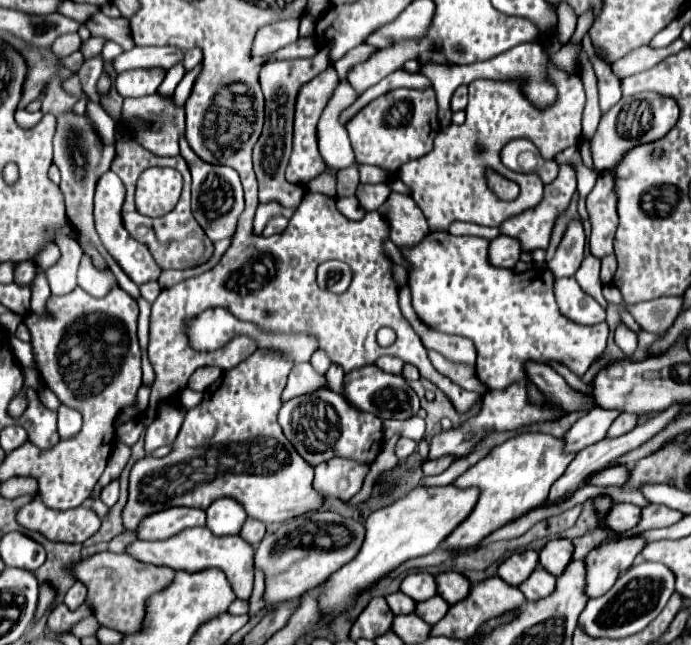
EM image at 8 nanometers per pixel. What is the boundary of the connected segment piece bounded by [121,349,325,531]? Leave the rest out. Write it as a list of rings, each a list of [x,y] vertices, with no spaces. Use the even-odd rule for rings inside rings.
[[[257,349],[237,367],[223,371],[223,375],[209,389],[205,389],[201,403],[185,413],[185,421],[179,437],[173,443],[173,451],[163,459],[143,457],[133,465],[129,475],[129,499],[121,513],[123,527],[127,531],[135,531],[145,515],[169,507],[185,505],[207,509],[219,497],[237,499],[249,517],[255,517],[263,523],[283,523],[321,509],[325,497],[313,489],[313,467],[295,451],[277,423],[281,393],[291,367],[293,361],[283,353]]]

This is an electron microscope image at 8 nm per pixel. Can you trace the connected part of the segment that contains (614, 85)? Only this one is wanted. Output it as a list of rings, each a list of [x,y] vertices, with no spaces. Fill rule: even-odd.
[[[588,33],[582,41],[583,49],[587,49],[587,57],[593,65],[593,71],[597,75],[597,87],[599,87],[599,103],[601,103],[601,111],[605,113],[611,105],[615,105],[621,99],[621,79],[613,75],[611,67],[607,63],[603,63],[601,59],[595,57],[593,45]]]

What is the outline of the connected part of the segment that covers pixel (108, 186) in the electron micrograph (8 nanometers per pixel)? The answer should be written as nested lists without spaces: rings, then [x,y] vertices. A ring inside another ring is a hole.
[[[113,171],[105,173],[99,179],[97,191],[95,191],[95,227],[97,227],[97,233],[99,233],[105,249],[113,255],[113,259],[121,265],[121,269],[129,275],[131,281],[135,281],[137,285],[143,285],[143,283],[149,283],[149,281],[157,281],[161,269],[153,261],[149,249],[143,247],[139,241],[135,241],[127,233],[127,229],[123,227],[123,219],[121,219],[123,201],[125,201],[125,187],[123,187],[123,183],[119,181],[119,177]]]

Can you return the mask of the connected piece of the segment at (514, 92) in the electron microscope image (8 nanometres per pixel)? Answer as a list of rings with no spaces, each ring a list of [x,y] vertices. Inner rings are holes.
[[[551,69],[551,77],[557,83],[559,97],[551,109],[539,111],[523,97],[521,89],[513,81],[473,81],[469,83],[469,105],[465,109],[467,119],[463,125],[449,125],[435,137],[433,149],[415,161],[409,161],[399,169],[399,179],[413,191],[415,203],[423,209],[431,231],[447,231],[455,221],[467,221],[485,227],[499,227],[503,221],[533,209],[543,199],[543,181],[535,173],[515,173],[507,169],[499,153],[513,139],[529,139],[541,151],[543,159],[553,159],[559,151],[579,145],[581,141],[581,113],[585,107],[583,83],[579,77],[567,77],[559,69]],[[493,169],[509,181],[521,187],[515,201],[501,201],[487,185],[485,171]]]

